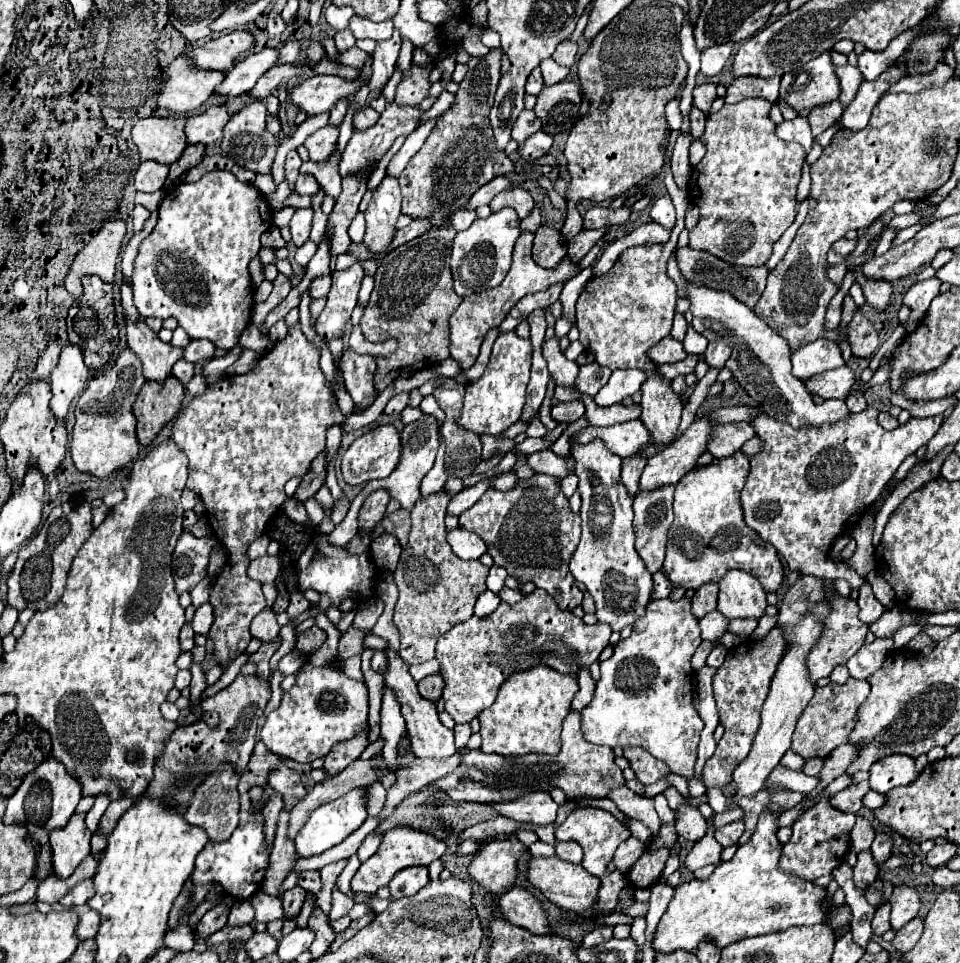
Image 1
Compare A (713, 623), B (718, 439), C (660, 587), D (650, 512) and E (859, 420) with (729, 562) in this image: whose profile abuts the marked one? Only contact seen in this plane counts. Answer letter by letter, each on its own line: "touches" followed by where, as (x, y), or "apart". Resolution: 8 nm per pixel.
A: apart
B: touches (728, 455)
C: touches (667, 577)
D: touches (669, 527)
E: touches (744, 519)

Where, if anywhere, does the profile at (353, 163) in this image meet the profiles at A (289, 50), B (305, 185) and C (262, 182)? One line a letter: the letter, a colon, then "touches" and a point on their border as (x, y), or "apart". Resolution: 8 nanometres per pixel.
A: apart
B: apart
C: apart

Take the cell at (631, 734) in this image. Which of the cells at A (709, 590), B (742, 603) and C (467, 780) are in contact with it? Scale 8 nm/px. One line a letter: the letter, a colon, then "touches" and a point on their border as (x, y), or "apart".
A: touches (691, 610)
B: apart
C: touches (587, 739)

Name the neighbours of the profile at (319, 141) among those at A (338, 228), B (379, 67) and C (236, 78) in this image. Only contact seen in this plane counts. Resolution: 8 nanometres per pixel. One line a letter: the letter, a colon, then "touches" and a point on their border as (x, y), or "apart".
A: apart
B: apart
C: apart

